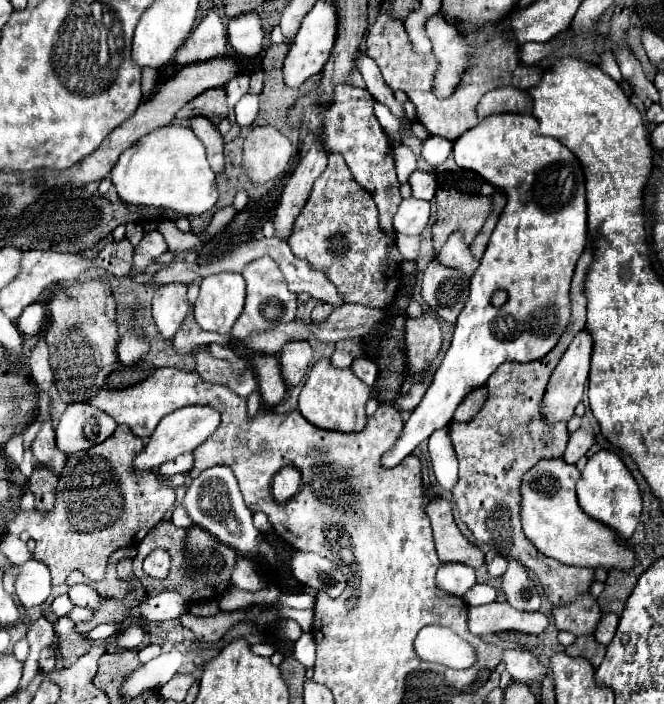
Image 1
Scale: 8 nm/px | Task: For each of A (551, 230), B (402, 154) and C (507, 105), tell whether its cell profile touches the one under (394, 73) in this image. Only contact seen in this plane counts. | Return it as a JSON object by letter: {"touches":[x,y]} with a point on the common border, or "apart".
{"A":{"touches":[467,131]},"B":"apart","C":{"touches":[492,89]}}

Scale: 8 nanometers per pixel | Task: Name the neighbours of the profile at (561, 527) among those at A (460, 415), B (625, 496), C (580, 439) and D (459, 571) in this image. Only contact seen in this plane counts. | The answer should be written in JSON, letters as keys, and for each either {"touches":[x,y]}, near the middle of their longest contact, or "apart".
{"A":"apart","B":{"touches":[592,517]},"C":{"touches":[567,462]},"D":"apart"}

